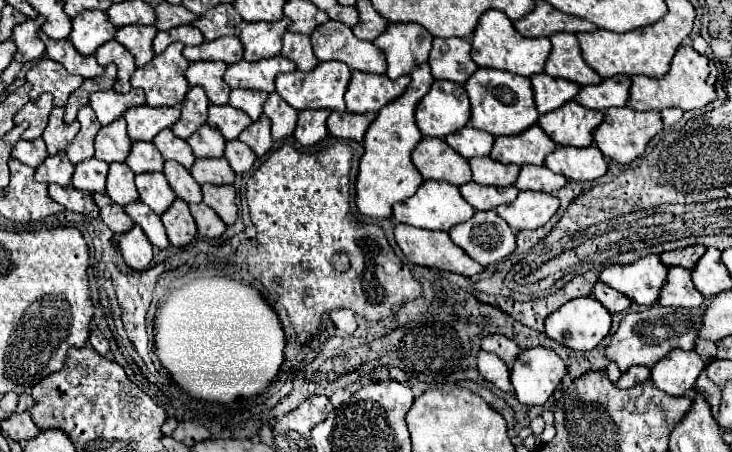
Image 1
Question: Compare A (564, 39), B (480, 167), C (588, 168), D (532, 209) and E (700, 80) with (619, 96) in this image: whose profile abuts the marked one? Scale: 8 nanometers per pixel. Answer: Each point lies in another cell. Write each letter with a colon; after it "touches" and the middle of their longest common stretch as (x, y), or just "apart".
A: touches (592, 84)
B: apart
C: apart
D: apart
E: touches (629, 90)

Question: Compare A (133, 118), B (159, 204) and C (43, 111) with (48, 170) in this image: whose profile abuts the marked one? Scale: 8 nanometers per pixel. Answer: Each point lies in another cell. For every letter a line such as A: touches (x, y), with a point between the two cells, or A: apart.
A: apart
B: apart
C: apart

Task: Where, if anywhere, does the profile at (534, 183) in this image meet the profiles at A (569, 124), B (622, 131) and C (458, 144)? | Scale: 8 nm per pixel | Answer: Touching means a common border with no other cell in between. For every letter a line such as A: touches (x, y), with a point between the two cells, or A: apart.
A: apart
B: apart
C: apart

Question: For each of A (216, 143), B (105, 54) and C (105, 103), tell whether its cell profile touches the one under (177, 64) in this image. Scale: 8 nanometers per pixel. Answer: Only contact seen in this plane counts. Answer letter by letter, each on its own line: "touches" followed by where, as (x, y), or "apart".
A: apart
B: touches (130, 78)
C: touches (143, 91)

